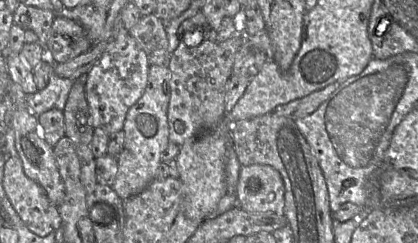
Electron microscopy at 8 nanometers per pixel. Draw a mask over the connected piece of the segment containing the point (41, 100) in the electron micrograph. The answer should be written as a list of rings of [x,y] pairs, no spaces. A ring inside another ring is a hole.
[[[51,71],[47,86],[26,96],[29,110],[35,116],[50,109],[63,111],[73,83],[73,80],[59,77],[54,71]]]

